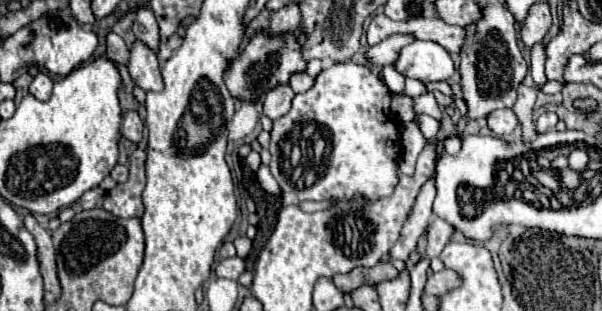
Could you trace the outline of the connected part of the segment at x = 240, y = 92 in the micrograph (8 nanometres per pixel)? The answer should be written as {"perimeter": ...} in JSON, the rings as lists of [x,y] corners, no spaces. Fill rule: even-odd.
{"perimeter":[[[258,32],[252,38],[252,42],[246,46],[246,50],[232,60],[224,82],[226,82],[228,90],[232,92],[232,96],[238,96],[242,100],[252,98],[256,102],[260,94],[266,94],[276,84],[288,84],[288,76],[292,72],[300,72],[304,68],[306,68],[306,64],[300,56],[300,44],[296,42],[296,34],[270,36],[268,32]]]}

